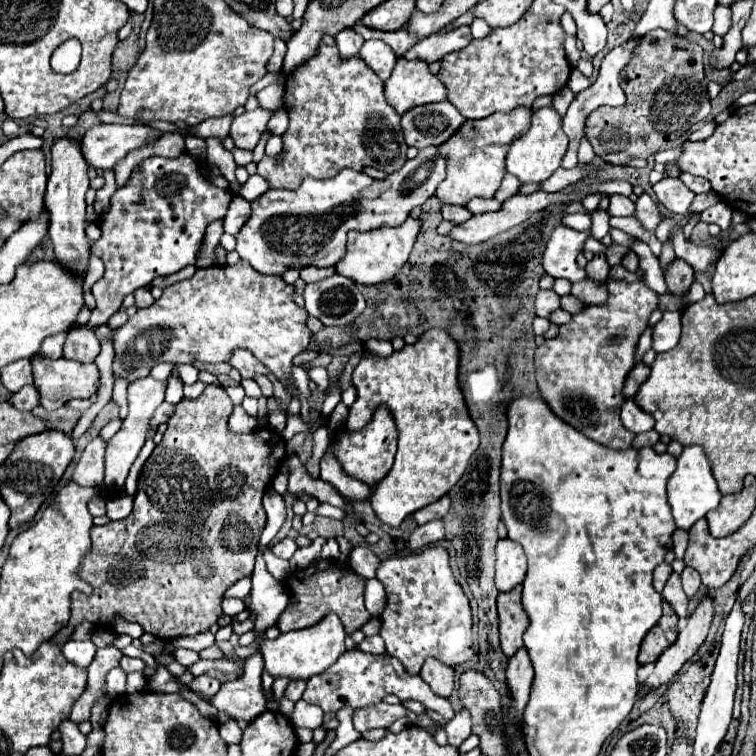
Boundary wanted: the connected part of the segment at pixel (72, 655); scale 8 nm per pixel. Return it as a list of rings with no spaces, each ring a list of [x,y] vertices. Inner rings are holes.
[[[70,639],[70,641],[64,643],[62,653],[64,653],[64,657],[70,663],[76,663],[80,667],[88,667],[90,661],[94,659],[96,647],[94,647],[94,643],[90,639],[86,639],[86,641],[74,641],[74,639]]]

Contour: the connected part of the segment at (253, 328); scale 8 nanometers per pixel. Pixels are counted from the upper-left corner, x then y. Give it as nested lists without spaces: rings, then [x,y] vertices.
[[[246,261],[236,265],[214,265],[208,269],[198,269],[192,279],[178,281],[164,289],[162,297],[146,309],[138,309],[114,337],[114,375],[126,377],[130,383],[146,377],[156,363],[224,363],[230,361],[230,355],[236,349],[246,349],[258,357],[268,371],[284,385],[286,393],[292,399],[300,399],[290,389],[296,387],[292,379],[292,357],[300,351],[306,351],[310,345],[310,329],[306,325],[306,309],[294,303],[296,287],[288,285],[282,277],[256,273]]]

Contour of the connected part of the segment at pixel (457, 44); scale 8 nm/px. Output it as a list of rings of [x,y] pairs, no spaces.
[[[462,25],[462,27],[450,29],[450,31],[440,31],[440,33],[424,37],[408,53],[404,53],[404,57],[406,59],[424,59],[424,61],[432,63],[436,59],[442,59],[446,53],[462,49],[464,45],[468,45],[470,39],[472,39],[470,27]]]

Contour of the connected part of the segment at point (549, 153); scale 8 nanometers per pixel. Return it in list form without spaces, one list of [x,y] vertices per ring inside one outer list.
[[[544,107],[532,115],[532,125],[530,125],[528,133],[524,133],[522,137],[518,137],[512,143],[508,157],[506,157],[506,171],[512,173],[514,177],[518,177],[520,183],[546,181],[560,167],[560,161],[568,147],[568,137],[564,135],[560,121],[562,121],[562,117],[552,107]]]

